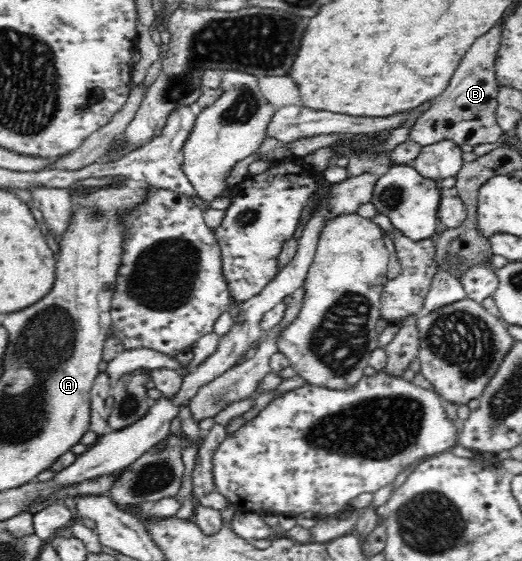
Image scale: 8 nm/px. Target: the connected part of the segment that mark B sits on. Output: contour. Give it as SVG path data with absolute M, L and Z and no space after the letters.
M497 22L485 35L477 38L477 43L455 70L454 76L441 95L433 99L431 106L419 116L408 140L423 146L433 145L443 140L451 140L461 145L481 145L499 142L504 131L496 120L498 106L498 85L494 68L500 45L503 26Z

